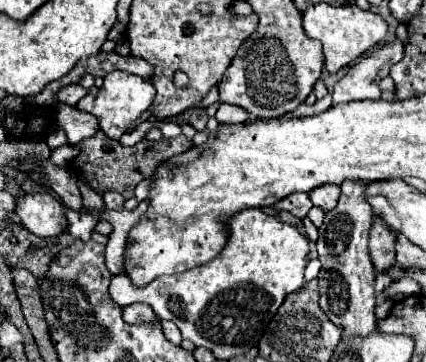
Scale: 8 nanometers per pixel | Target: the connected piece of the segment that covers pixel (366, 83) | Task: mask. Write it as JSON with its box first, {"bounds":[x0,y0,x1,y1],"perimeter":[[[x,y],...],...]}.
{"bounds":[333,40,403,104],"perimeter":[[[399,40],[387,42],[385,46],[361,56],[351,64],[347,74],[335,84],[333,104],[347,104],[353,100],[377,100],[381,90],[377,82],[389,76],[393,64],[403,58],[403,44]]]}

